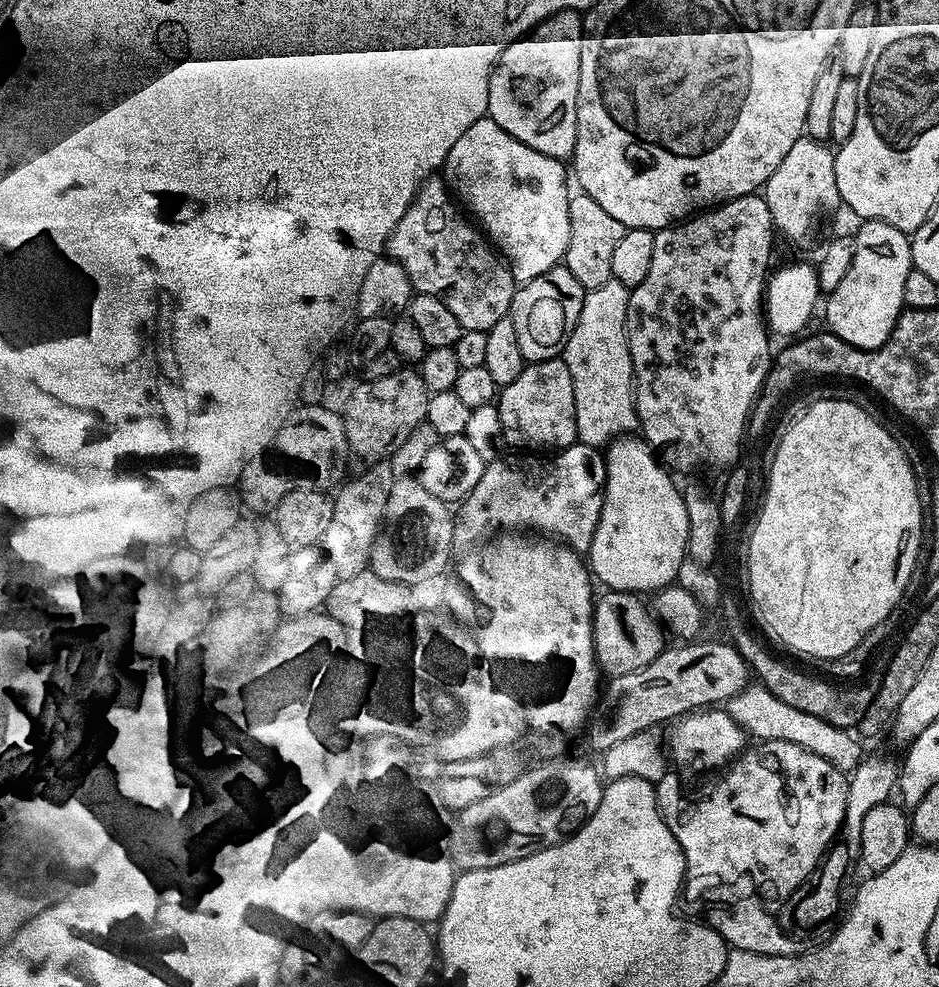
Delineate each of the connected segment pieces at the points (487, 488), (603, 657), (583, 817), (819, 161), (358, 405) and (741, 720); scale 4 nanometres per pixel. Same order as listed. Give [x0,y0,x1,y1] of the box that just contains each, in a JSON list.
[[454,442,606,554],[592,592,665,678],[447,756,605,870],[762,136,842,248],[343,371,428,466],[726,684,864,773]]

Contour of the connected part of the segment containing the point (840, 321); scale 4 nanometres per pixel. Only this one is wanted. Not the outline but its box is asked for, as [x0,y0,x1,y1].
[822,220,914,350]

